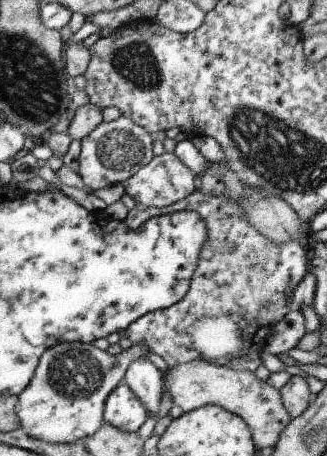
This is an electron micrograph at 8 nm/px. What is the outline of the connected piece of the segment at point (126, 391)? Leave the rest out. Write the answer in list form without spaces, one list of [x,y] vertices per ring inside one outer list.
[[[123,381],[109,394],[104,407],[104,421],[127,433],[137,432],[147,421],[148,411]]]

